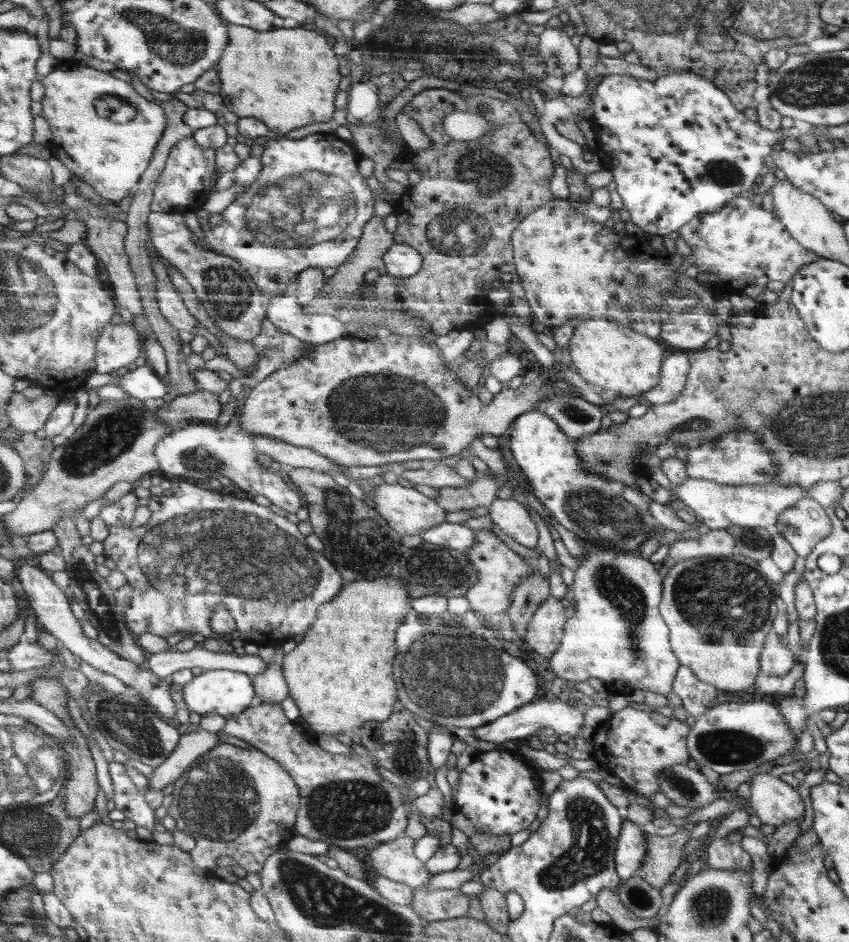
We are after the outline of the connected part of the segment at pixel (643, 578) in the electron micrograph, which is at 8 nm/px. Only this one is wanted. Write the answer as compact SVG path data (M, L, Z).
M581 543L585 557L578 559L579 566L574 571L575 612L566 620L563 637L558 650L549 658L552 672L572 683L582 683L595 678L605 684L612 684L612 695L629 696L636 689L668 695L675 682L680 662L672 652L669 630L662 616L658 614L658 604L662 596L662 578L658 576L654 564L649 559L640 558L635 552L618 552L611 548L601 548Z

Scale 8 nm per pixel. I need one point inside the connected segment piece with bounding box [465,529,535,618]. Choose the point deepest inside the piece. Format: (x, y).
(500, 569)

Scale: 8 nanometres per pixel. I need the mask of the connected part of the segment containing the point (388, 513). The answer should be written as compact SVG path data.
M399 483L378 485L370 505L401 535L414 536L446 522L447 512L436 500Z

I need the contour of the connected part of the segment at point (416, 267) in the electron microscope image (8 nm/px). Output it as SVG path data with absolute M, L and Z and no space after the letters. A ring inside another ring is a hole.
M395 244L385 257L391 276L415 276L424 266L423 254L410 244Z

